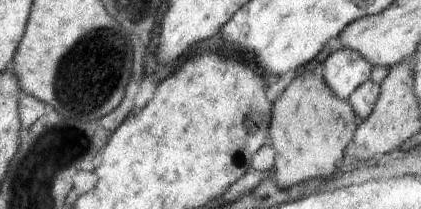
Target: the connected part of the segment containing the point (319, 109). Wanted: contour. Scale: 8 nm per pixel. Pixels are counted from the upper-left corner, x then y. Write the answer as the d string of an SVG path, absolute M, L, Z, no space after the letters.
M319 70L299 74L272 105L268 142L276 151L272 172L276 184L285 189L308 179L333 174L359 122L348 100L336 97Z

